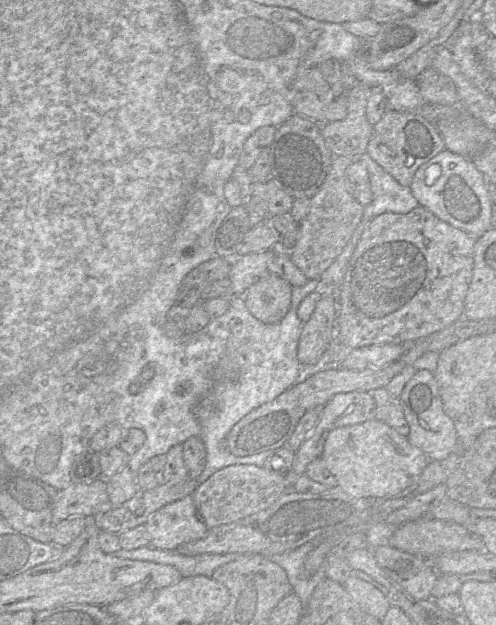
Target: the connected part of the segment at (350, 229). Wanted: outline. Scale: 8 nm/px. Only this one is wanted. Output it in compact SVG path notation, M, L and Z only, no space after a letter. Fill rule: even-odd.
M335 156L318 192L310 199L309 213L299 223L299 237L289 252L292 262L308 280L320 279L340 255L363 219L364 207L349 192L346 171L354 159Z

